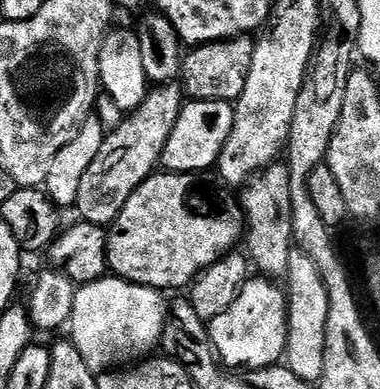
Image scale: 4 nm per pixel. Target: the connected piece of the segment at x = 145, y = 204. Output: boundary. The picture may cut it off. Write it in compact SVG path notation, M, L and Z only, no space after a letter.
M159 170L148 177L147 180L141 182L135 190L133 190L128 201L125 202L120 214L110 225L107 234L107 267L116 277L128 280L131 284L143 284L146 288L154 288L156 290L164 290L163 288L183 288L186 289L200 274L208 267L217 263L223 256L227 255L234 249L235 243L242 241L245 236L245 215L243 205L237 199L236 193L230 187L224 186L222 183L214 184L211 180L206 180L206 175L197 172L168 172Z

